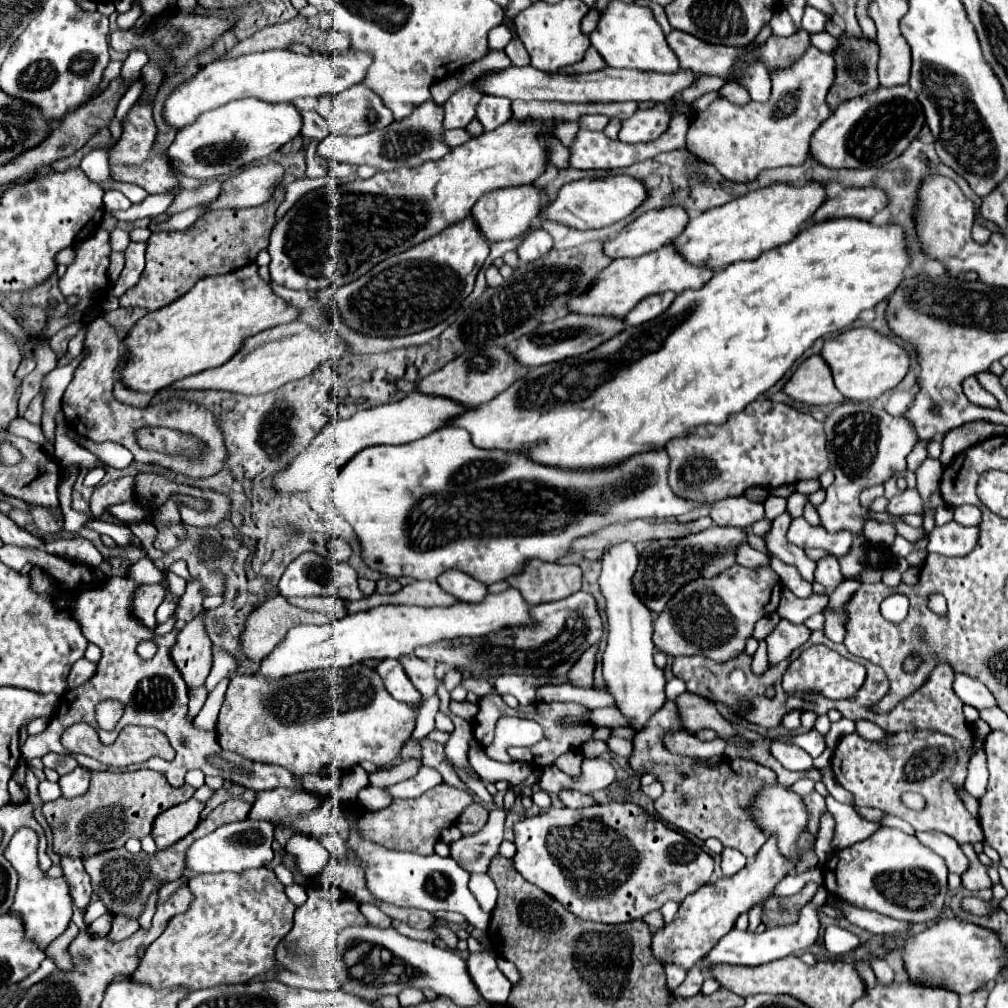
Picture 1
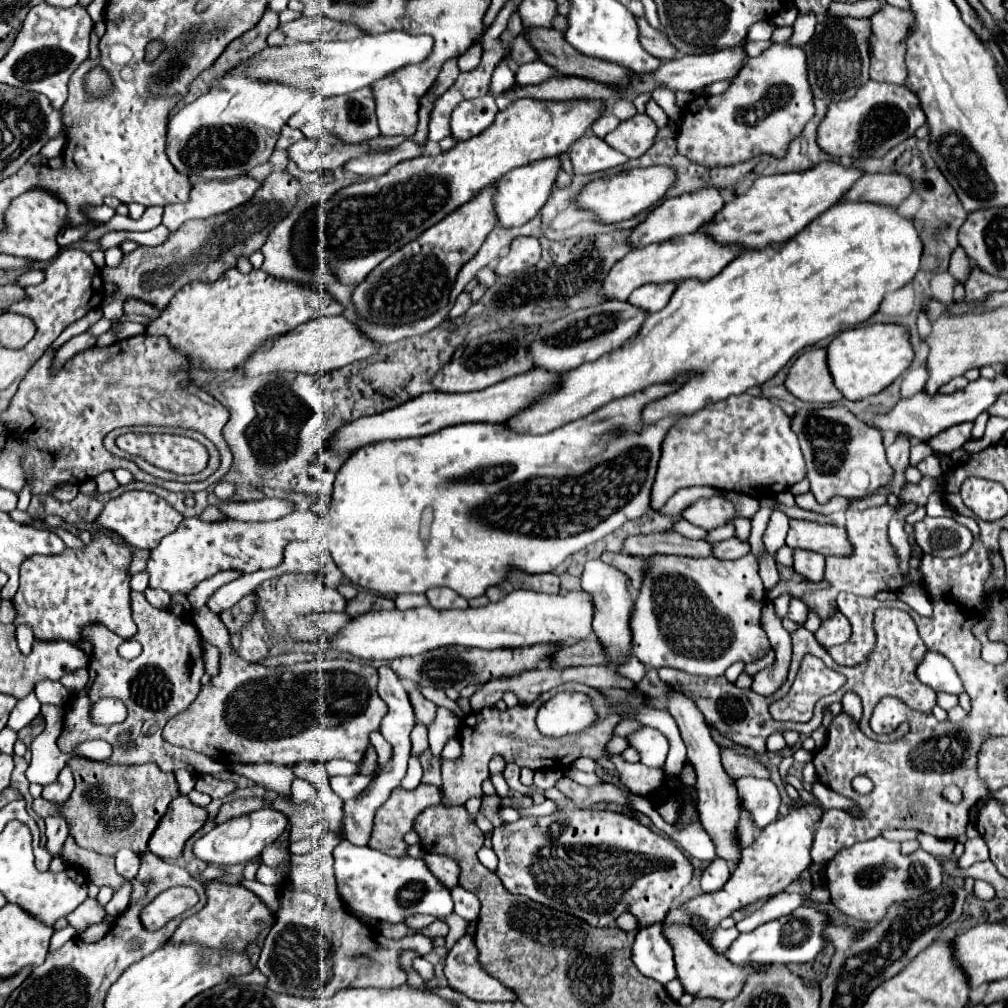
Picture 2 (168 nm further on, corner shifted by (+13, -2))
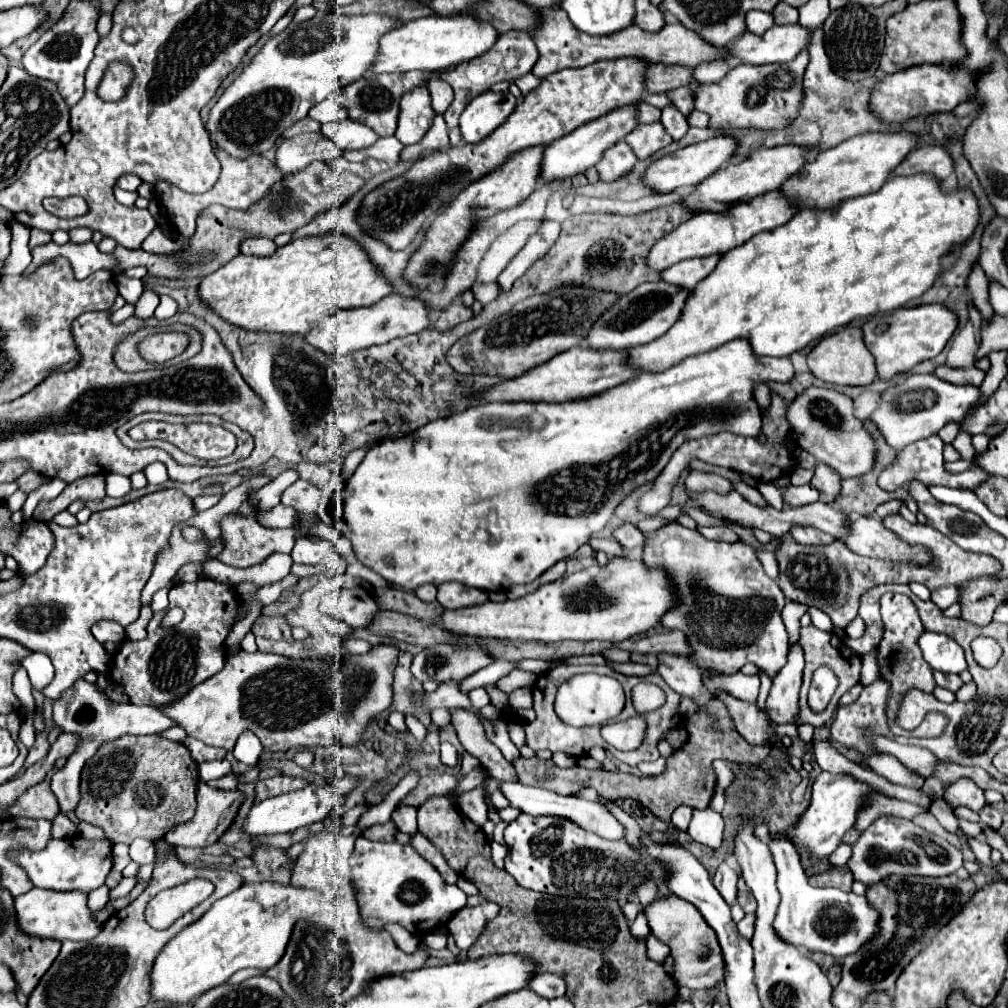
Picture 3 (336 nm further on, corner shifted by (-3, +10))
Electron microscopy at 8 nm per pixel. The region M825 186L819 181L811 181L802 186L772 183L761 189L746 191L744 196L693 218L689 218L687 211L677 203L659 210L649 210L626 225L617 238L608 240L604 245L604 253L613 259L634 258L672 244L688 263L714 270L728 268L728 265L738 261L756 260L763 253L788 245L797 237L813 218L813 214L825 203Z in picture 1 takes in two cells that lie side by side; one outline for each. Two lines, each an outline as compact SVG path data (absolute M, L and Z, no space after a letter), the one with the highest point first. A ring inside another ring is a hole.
M819 181L802 186L777 182L746 191L744 196L690 218L685 232L674 239L672 245L688 263L714 270L728 268L728 265L738 261L756 260L763 253L788 245L797 237L813 218L813 214L825 203L825 186Z
M677 203L659 208L659 210L649 210L637 217L635 221L626 225L622 233L617 238L612 238L604 245L604 253L613 259L624 257L639 257L646 255L650 251L662 249L664 245L672 244L674 239L678 239L690 221L687 211Z

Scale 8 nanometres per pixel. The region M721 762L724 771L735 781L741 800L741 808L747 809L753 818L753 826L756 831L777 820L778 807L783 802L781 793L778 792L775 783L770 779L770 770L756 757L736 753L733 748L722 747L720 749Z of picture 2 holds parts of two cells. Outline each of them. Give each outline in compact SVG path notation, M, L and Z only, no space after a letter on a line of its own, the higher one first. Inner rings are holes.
M733 748L720 749L721 762L724 771L733 781L741 778L754 777L757 779L770 779L770 770L756 757L736 753Z
M746 777L738 779L735 784L741 808L750 812L756 831L762 830L772 820L777 820L778 807L783 799L771 779Z

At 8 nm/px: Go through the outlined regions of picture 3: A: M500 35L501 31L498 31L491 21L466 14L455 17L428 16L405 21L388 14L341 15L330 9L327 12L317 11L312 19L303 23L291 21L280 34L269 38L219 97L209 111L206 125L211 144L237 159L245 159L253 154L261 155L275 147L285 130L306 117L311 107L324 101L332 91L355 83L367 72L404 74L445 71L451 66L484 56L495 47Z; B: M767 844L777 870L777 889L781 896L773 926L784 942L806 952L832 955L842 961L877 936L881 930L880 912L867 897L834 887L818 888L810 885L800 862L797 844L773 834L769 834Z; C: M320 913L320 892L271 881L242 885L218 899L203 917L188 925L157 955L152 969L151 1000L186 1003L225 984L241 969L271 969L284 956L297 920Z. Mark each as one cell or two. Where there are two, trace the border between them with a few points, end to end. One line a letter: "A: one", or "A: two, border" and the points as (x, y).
A: two, border (405, 21), (378, 40), (378, 54), (369, 71)
B: one
C: one

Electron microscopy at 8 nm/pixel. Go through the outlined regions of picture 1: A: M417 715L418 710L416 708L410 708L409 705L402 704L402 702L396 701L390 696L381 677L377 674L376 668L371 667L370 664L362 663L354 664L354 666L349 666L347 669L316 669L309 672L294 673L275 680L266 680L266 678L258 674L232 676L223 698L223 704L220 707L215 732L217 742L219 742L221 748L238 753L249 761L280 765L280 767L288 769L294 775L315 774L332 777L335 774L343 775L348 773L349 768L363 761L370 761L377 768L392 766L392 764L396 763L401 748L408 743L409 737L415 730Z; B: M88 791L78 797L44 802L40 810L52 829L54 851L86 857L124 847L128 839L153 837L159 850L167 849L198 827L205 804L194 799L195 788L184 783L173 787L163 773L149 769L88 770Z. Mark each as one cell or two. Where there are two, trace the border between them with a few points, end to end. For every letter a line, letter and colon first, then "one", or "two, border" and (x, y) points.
A: one
B: two, border (192, 798), (188, 798), (164, 810), (154, 820), (150, 832), (151, 835)

